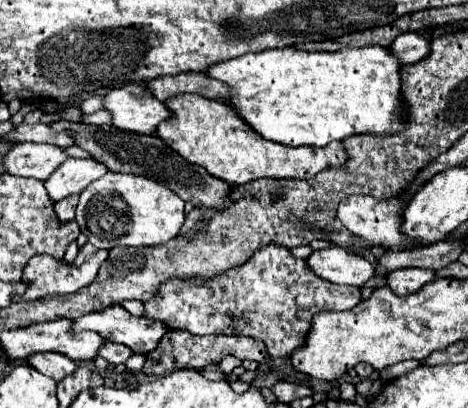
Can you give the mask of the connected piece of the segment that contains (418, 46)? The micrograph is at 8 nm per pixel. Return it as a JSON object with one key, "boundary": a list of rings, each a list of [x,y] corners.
{"boundary":[[[409,32],[409,34],[401,34],[393,40],[391,52],[401,60],[401,64],[413,64],[413,62],[421,62],[421,58],[429,56],[429,46],[431,46],[431,40],[427,36]]]}

